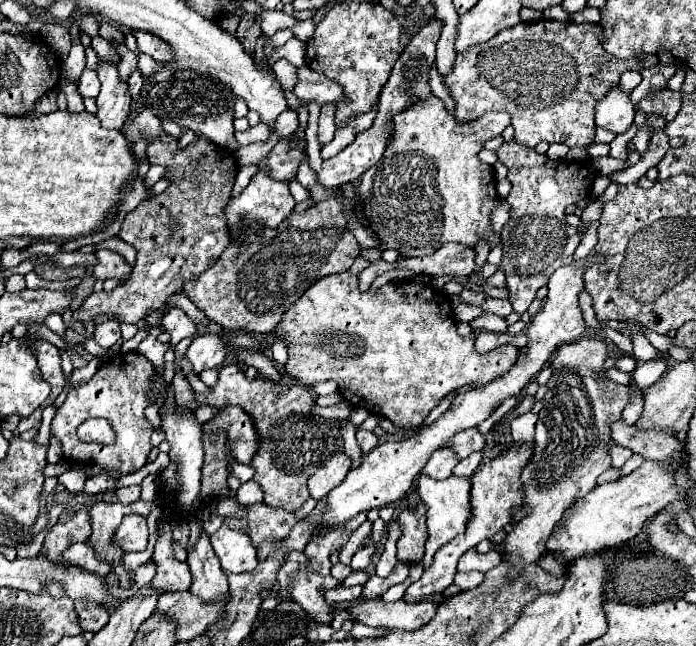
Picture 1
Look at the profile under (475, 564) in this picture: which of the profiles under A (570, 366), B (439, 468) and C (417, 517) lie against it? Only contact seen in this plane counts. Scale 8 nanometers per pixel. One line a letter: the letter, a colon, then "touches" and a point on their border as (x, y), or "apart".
A: touches (499, 553)
B: apart
C: apart

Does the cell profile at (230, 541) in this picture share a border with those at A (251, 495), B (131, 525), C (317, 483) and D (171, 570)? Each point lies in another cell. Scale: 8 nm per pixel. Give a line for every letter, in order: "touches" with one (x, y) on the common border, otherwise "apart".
A: apart
B: apart
C: apart
D: apart

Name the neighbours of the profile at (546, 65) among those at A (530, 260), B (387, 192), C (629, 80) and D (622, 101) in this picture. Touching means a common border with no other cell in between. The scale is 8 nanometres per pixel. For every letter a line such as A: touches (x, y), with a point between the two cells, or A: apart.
A: touches (522, 144)
B: touches (483, 114)
C: touches (625, 70)
D: touches (598, 101)

